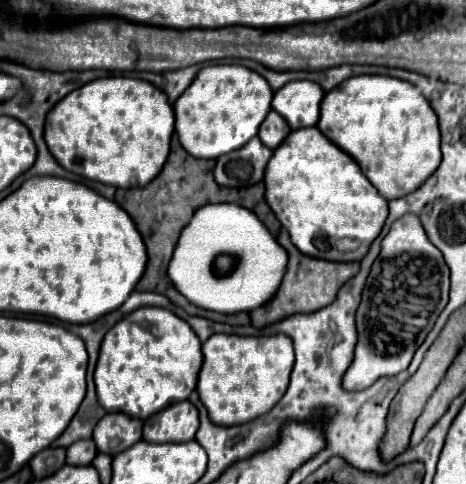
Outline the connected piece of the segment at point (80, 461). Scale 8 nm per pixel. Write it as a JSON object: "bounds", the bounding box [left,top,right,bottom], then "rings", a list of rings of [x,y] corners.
{"bounds":[67,438,97,466],"rings":[[[91,438],[89,440],[77,440],[75,444],[71,444],[67,448],[67,462],[75,464],[75,466],[87,466],[95,458],[95,454],[97,454],[97,446]]]}

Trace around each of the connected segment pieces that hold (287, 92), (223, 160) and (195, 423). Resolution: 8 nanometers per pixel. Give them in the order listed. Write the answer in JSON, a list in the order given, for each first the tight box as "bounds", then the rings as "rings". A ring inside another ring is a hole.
[{"bounds":[273,80,323,130],"rings":[[[295,80],[279,88],[273,96],[273,110],[277,110],[291,130],[315,126],[319,120],[319,104],[323,100],[319,84],[309,80]]]},{"bounds":[213,138,273,188],"rings":[[[253,138],[243,148],[217,158],[213,168],[215,182],[229,188],[257,184],[263,180],[263,172],[271,154],[273,152],[263,146],[259,138]]]},{"bounds":[143,402,199,442],"rings":[[[177,402],[145,420],[143,440],[147,442],[189,442],[199,428],[199,412],[189,402]]]}]

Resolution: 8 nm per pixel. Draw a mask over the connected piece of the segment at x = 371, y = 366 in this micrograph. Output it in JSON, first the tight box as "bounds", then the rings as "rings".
{"bounds":[341,214,449,392],"rings":[[[405,214],[395,220],[381,240],[379,260],[371,266],[359,308],[355,312],[355,326],[359,330],[353,362],[343,374],[341,386],[347,392],[369,388],[381,376],[395,376],[403,372],[415,350],[435,326],[437,316],[449,302],[449,268],[439,248],[435,248],[419,218]]]}

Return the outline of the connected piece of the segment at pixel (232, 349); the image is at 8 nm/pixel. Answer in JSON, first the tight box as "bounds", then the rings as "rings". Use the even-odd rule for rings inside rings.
{"bounds":[197,334,295,426],"rings":[[[213,334],[203,344],[203,356],[205,360],[197,382],[199,398],[209,410],[209,418],[223,426],[243,424],[269,412],[287,390],[295,362],[293,342],[285,334]]]}

